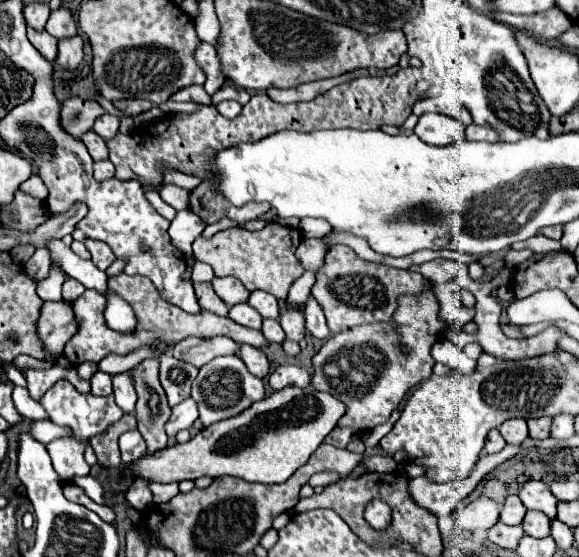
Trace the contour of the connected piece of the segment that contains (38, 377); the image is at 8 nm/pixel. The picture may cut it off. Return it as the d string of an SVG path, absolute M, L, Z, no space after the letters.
M55 362L51 368L47 370L35 370L35 368L21 368L21 374L25 376L27 380L27 390L29 390L29 396L39 402L41 396L45 394L45 390L49 390L55 382L59 380L67 380L73 384L73 388L81 394L87 394L91 390L91 384L89 380L83 380L79 378L77 374L77 368L75 366L61 366L59 362Z

